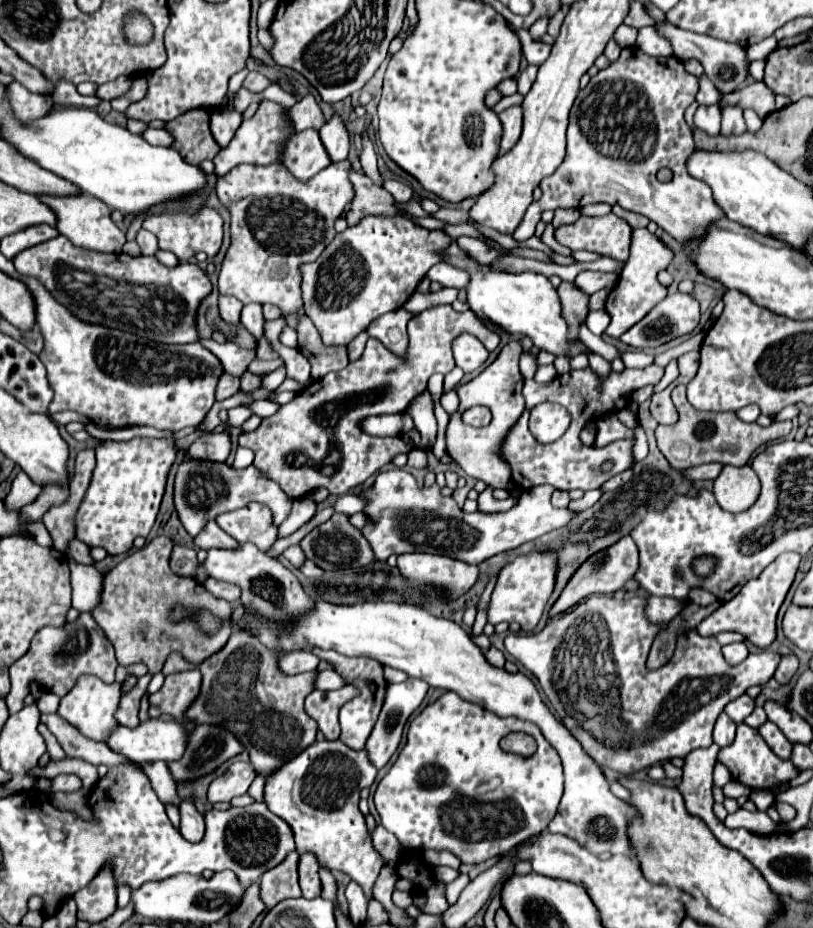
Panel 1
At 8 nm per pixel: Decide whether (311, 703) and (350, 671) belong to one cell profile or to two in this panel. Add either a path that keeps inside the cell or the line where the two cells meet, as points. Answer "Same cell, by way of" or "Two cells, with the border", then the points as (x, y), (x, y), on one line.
Two cells, with the border (340, 740), (339, 713), (341, 707), (345, 703), (352, 701), (355, 697), (358, 697), (360, 695), (360, 691), (356, 687), (346, 684)

